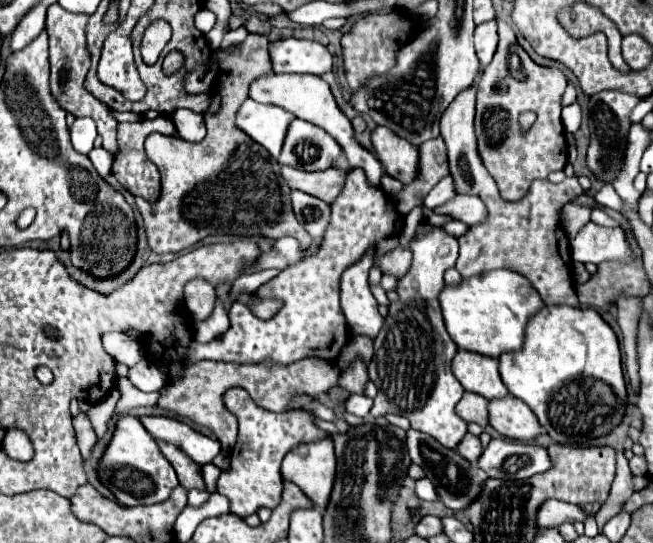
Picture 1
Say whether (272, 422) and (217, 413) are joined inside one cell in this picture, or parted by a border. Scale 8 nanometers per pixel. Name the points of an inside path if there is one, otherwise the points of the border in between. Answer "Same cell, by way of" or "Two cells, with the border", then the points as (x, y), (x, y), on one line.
Two cells, with the border (235, 444), (239, 433), (239, 423), (237, 417), (226, 407), (226, 404), (224, 403), (224, 395), (226, 394), (226, 391), (232, 388)

